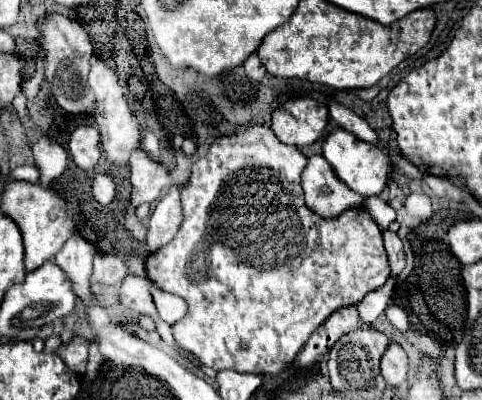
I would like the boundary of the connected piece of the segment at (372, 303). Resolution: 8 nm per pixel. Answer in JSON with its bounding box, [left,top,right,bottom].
[356,282,390,324]

